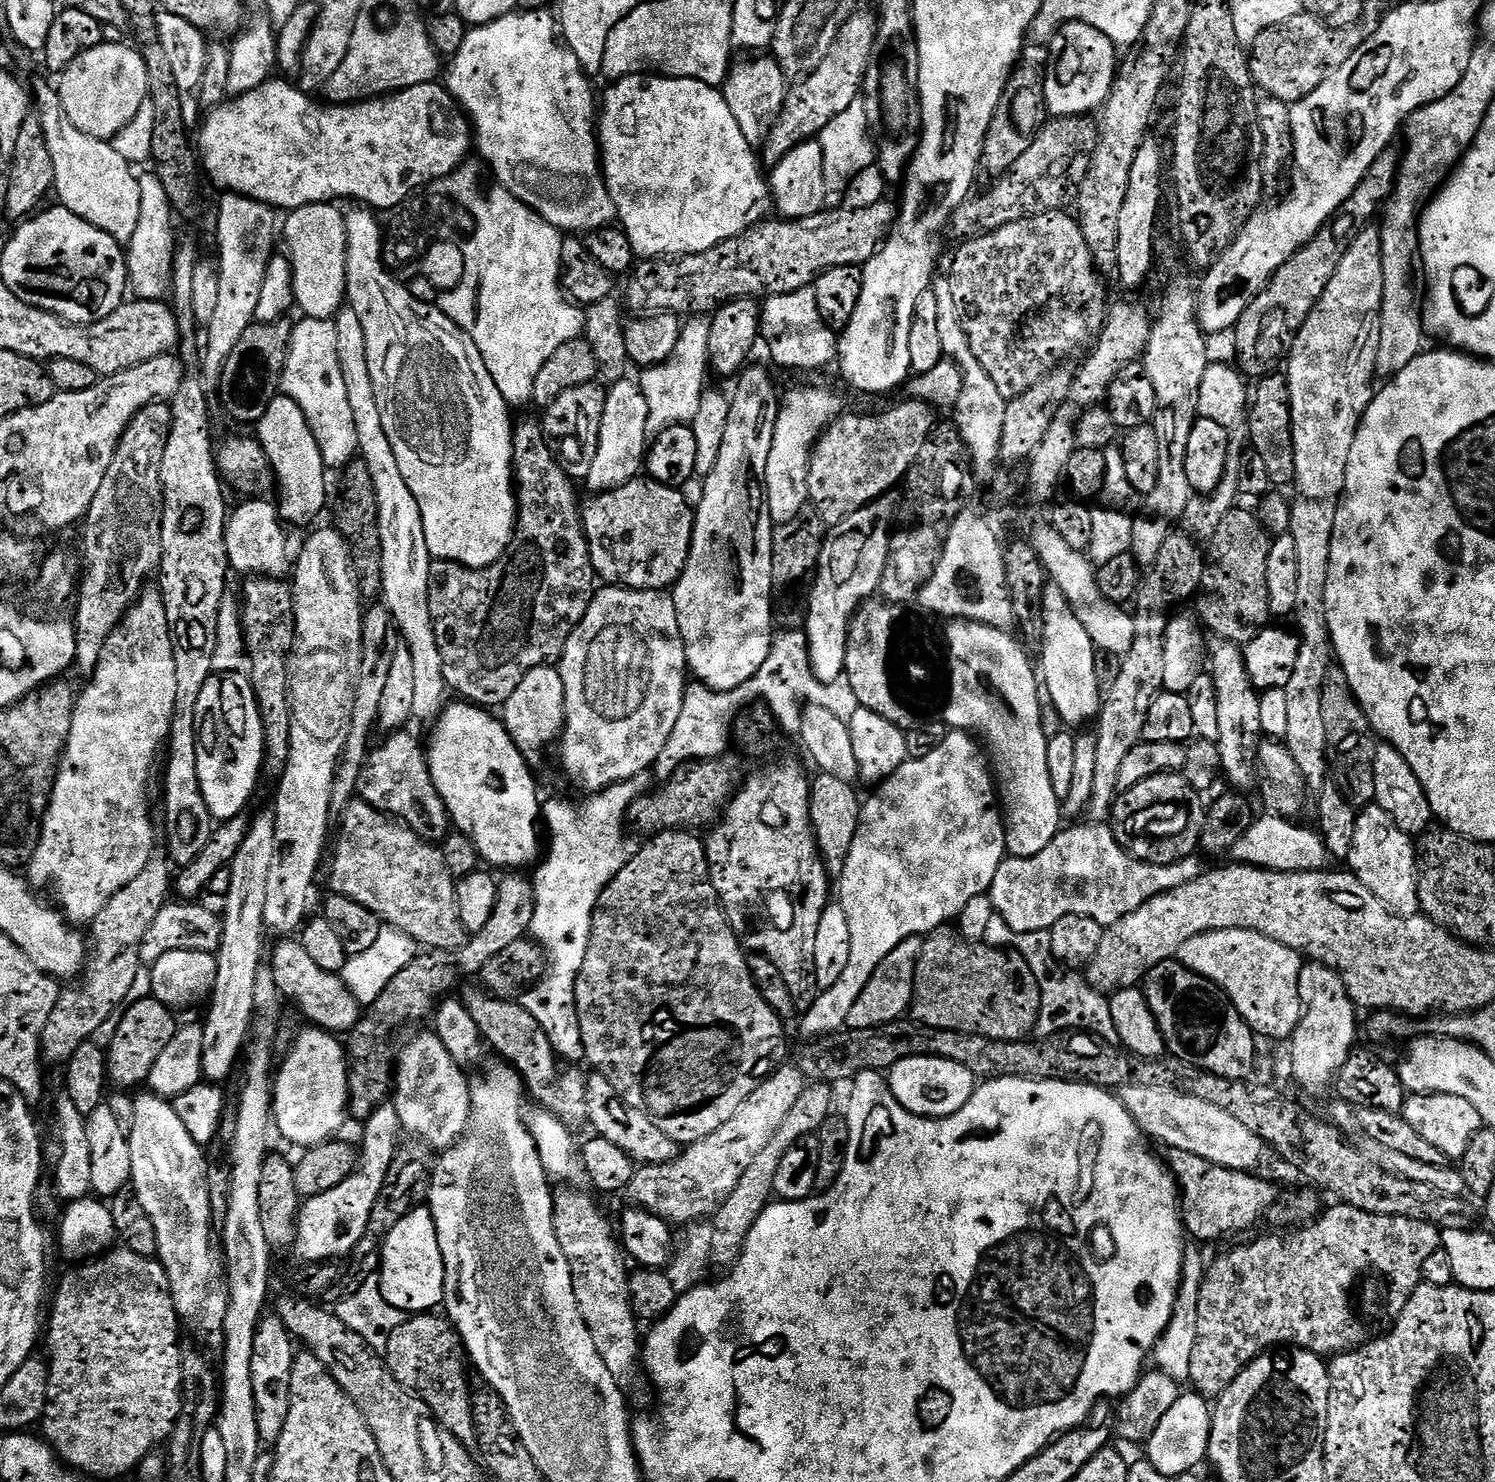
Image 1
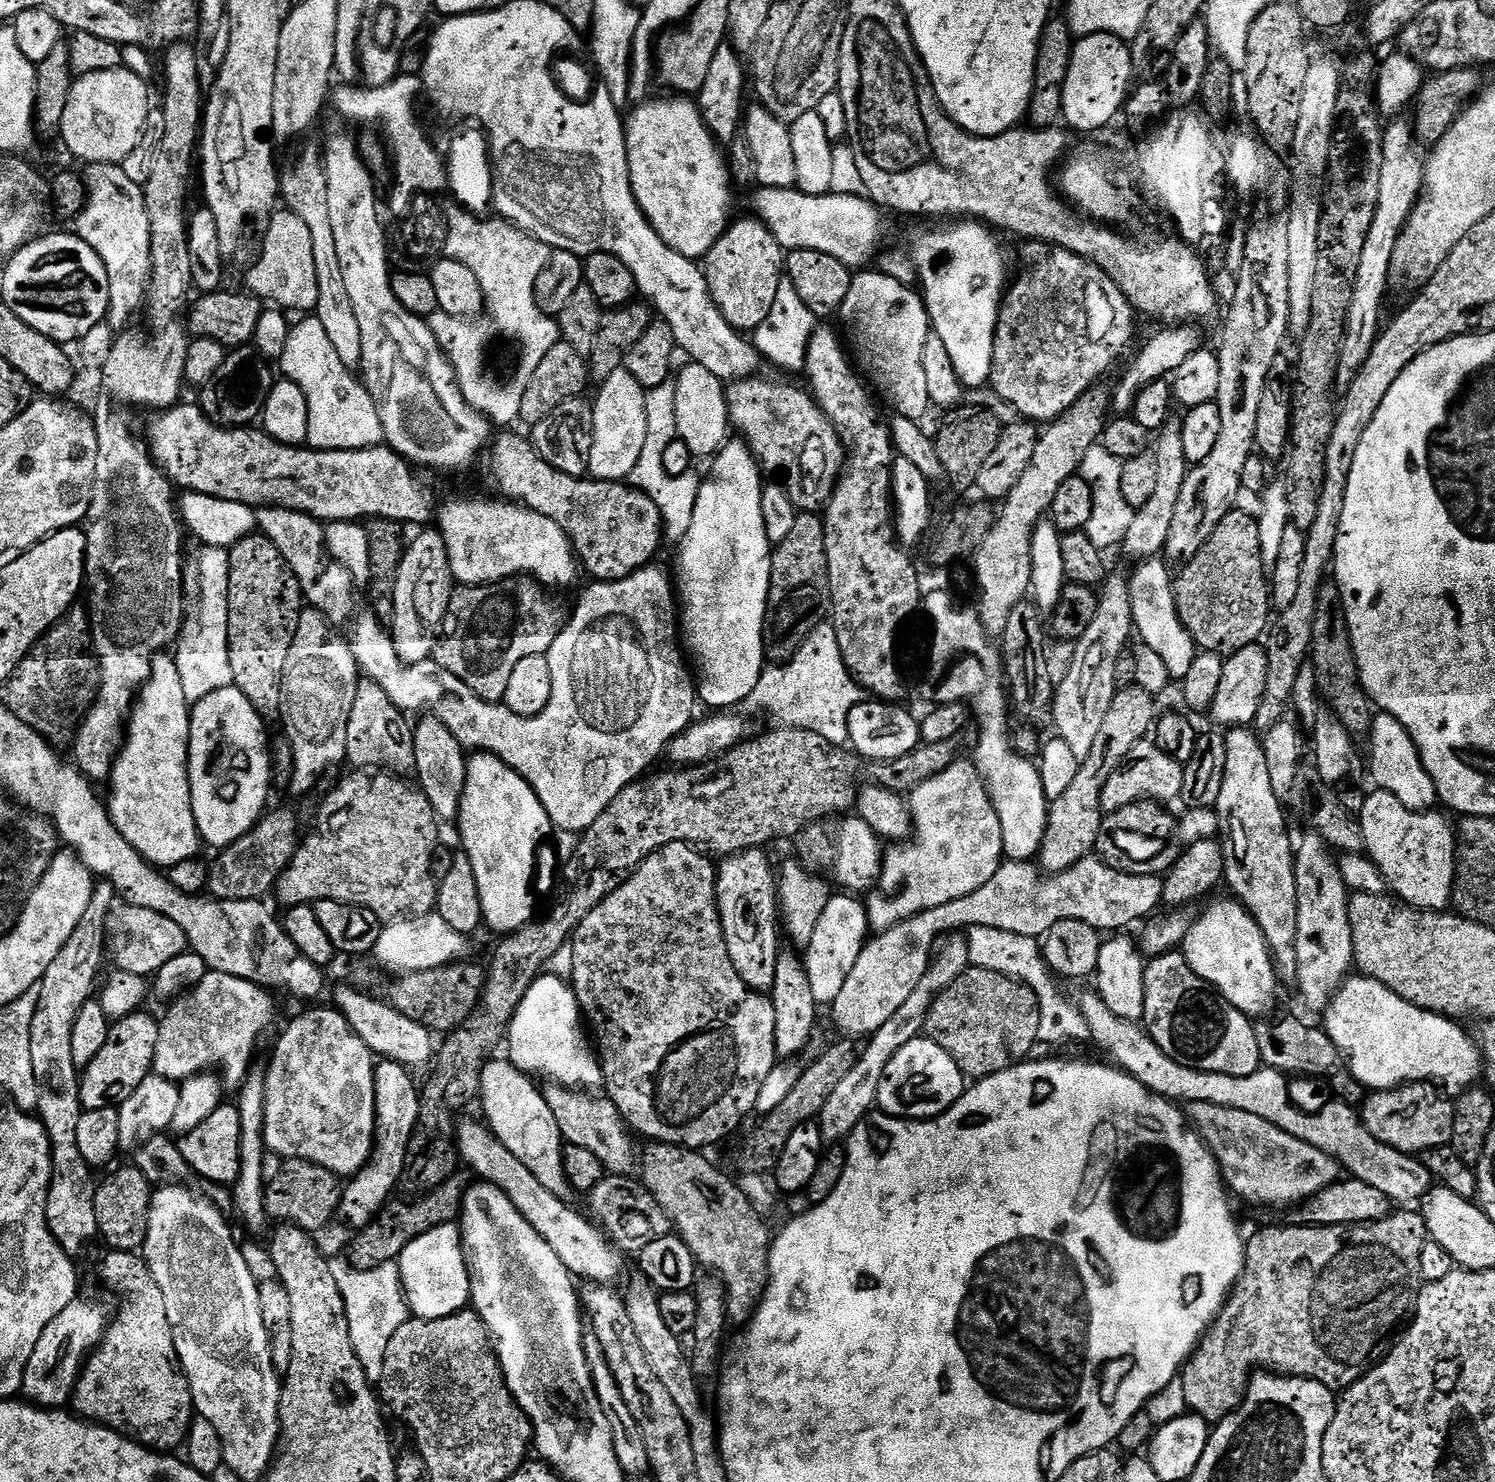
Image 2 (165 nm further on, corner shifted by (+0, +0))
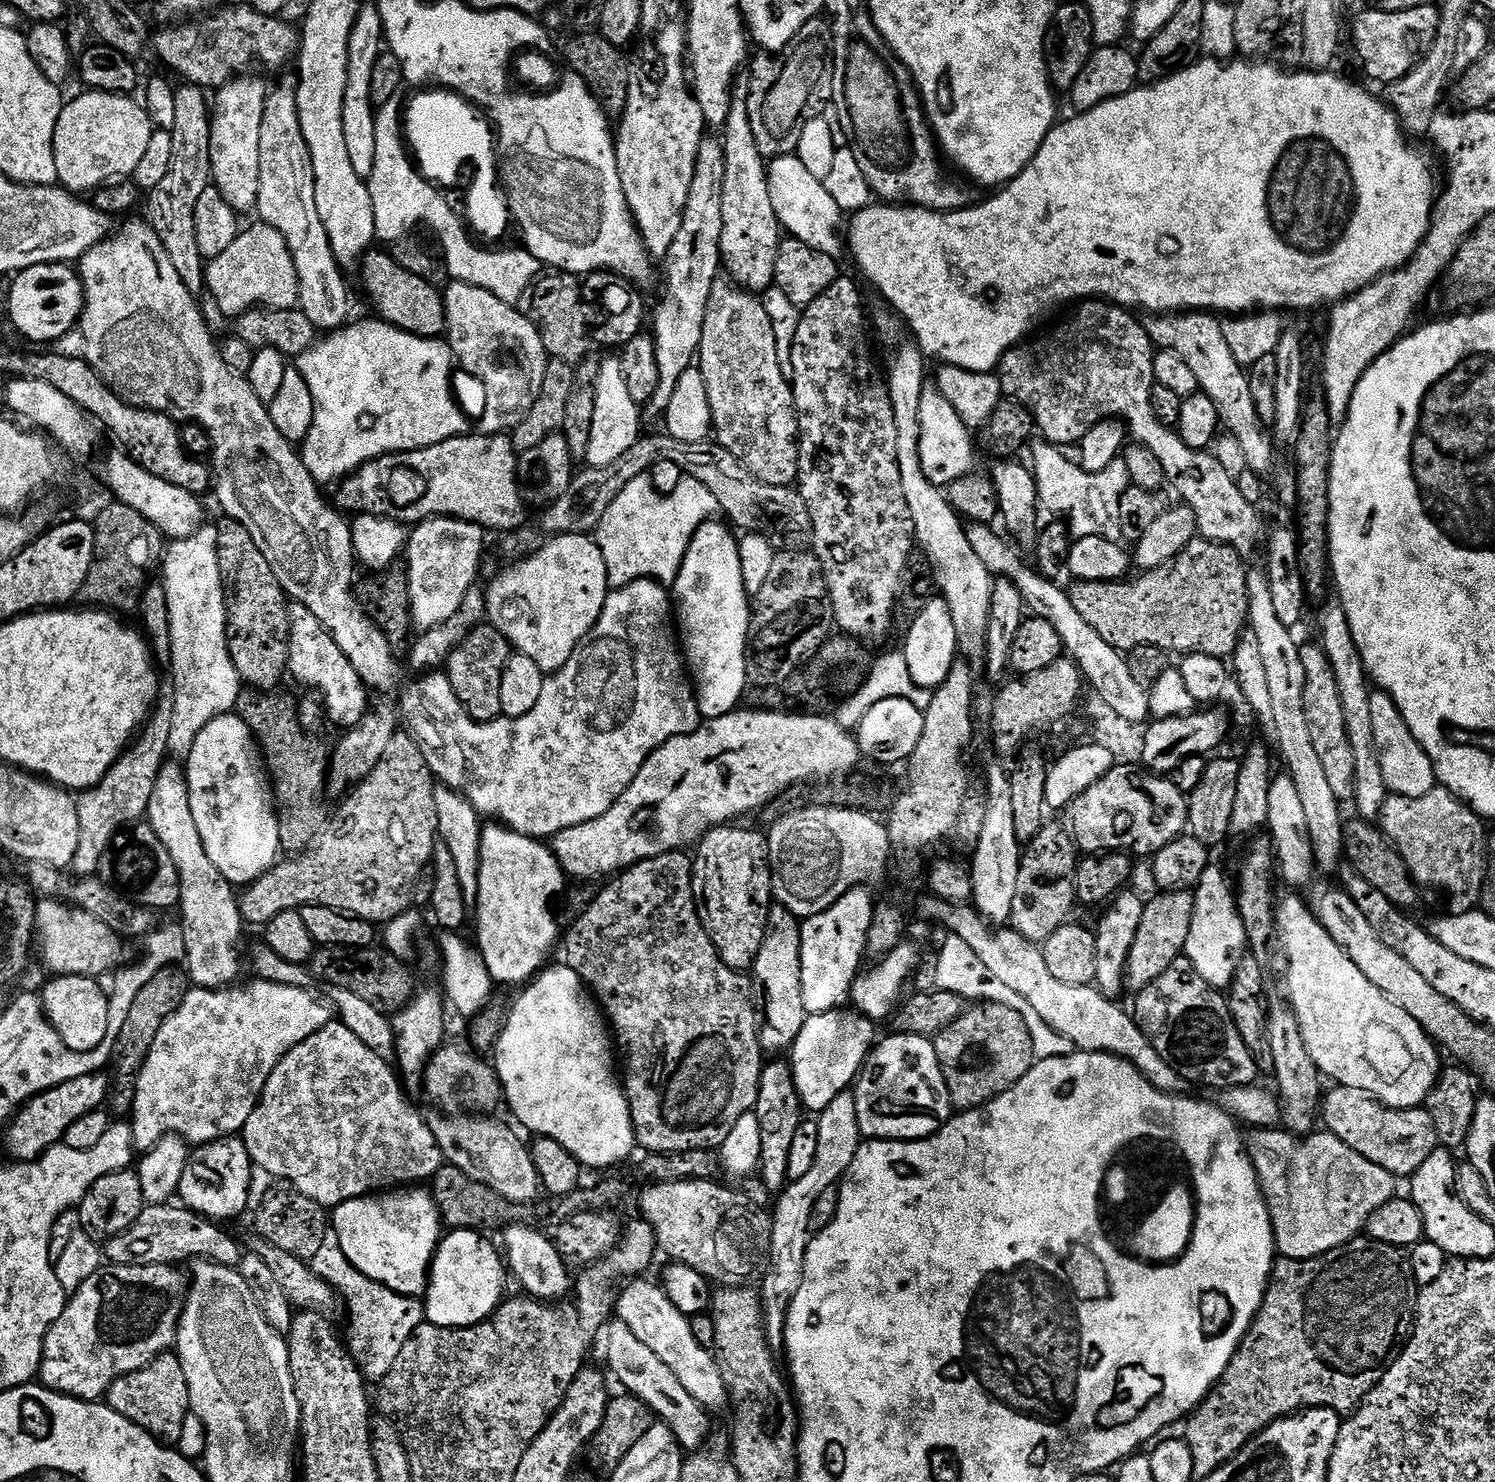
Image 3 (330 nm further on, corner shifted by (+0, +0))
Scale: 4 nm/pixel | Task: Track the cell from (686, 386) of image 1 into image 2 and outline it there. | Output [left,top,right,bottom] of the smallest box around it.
[628,381,702,544]

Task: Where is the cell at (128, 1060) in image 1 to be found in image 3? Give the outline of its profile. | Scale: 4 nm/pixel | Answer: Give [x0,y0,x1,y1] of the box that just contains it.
[3,1071,110,1162]

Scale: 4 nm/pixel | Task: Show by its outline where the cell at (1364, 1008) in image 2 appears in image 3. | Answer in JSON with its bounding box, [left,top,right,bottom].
[1276,894,1442,1108]

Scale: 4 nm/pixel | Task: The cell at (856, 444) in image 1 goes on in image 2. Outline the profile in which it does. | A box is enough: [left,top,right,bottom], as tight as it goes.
[727,378,846,514]

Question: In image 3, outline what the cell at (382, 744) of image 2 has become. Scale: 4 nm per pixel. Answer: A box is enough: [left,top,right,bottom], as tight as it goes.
[288,603,370,730]

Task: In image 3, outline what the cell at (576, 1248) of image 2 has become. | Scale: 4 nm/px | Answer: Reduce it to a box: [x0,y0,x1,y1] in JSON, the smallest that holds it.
[614,1278,729,1414]

